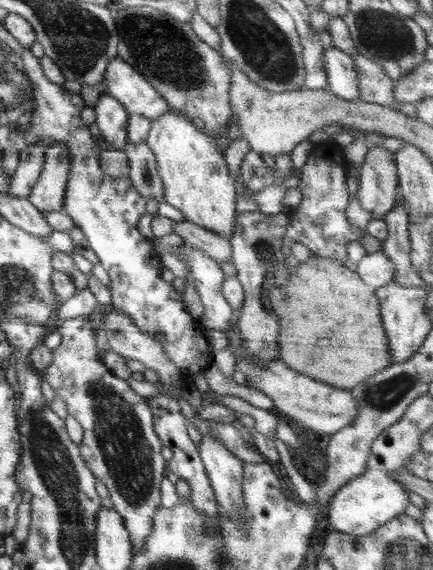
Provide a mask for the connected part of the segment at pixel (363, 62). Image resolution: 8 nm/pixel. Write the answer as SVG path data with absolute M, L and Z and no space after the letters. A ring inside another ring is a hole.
M358 51L351 57L354 59L354 65L356 65L356 71L358 71L360 101L392 106L404 112L406 116L416 119L415 104L398 103L394 99L394 83L382 67Z

